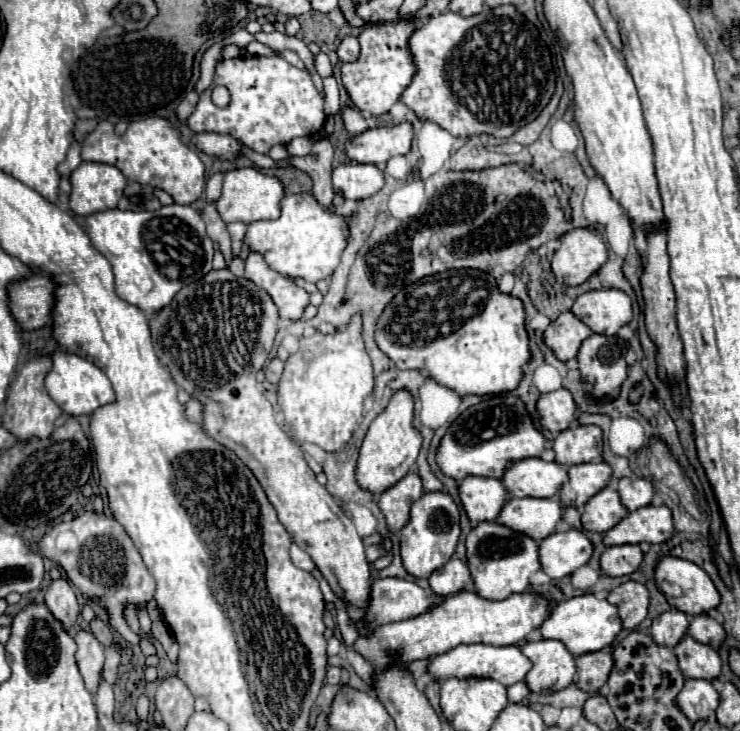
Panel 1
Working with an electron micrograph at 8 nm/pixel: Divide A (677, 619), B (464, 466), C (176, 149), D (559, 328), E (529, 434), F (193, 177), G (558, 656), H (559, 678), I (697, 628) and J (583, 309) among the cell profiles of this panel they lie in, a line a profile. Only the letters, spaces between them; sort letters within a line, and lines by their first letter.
A
B E
C F
D
G H
I
J

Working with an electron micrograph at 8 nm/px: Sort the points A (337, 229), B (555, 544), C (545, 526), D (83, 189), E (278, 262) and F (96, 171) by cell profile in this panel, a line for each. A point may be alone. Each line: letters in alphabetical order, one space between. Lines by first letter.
A E
B
C
D F

